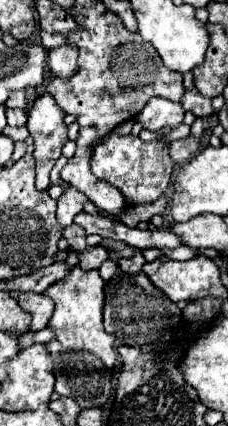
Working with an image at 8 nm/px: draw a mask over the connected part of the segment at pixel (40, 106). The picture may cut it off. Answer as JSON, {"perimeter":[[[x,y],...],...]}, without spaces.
{"perimeter":[[[42,94],[36,98],[32,110],[28,112],[26,124],[30,136],[34,138],[34,160],[36,160],[36,188],[50,188],[50,170],[54,162],[62,156],[62,146],[68,142],[64,110],[56,104],[54,96]]]}

